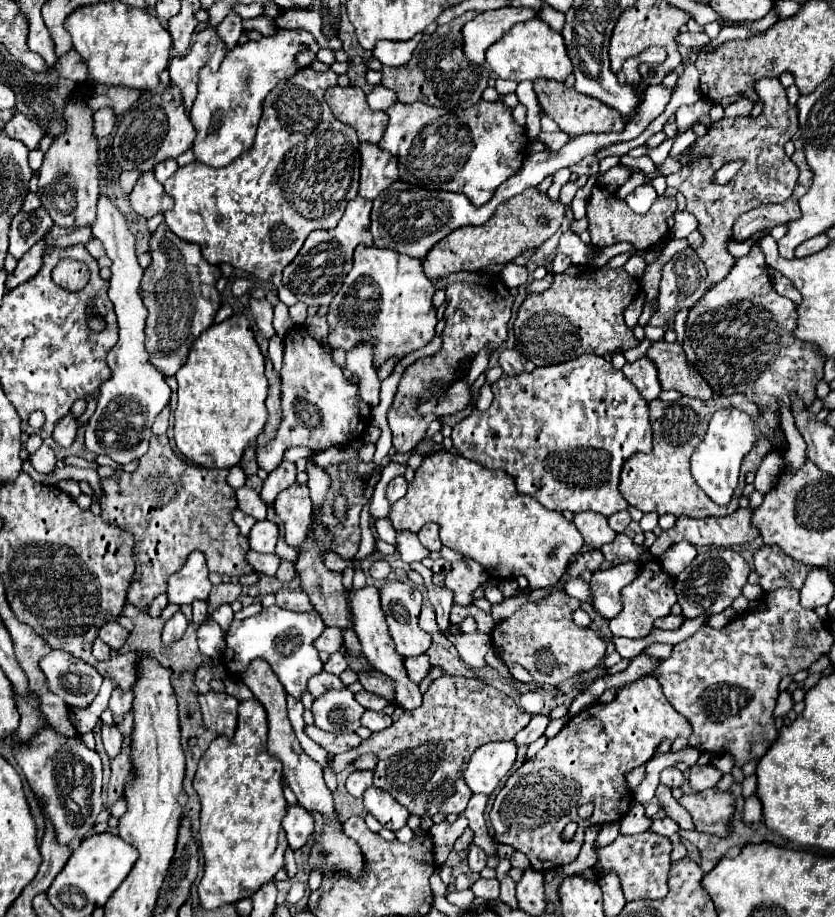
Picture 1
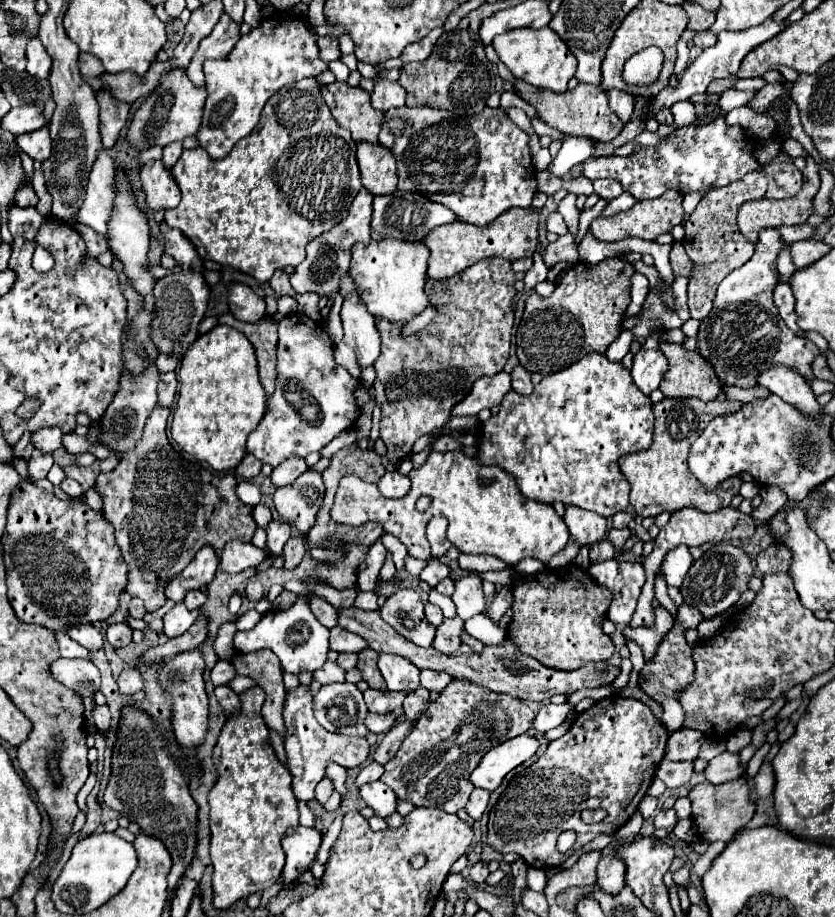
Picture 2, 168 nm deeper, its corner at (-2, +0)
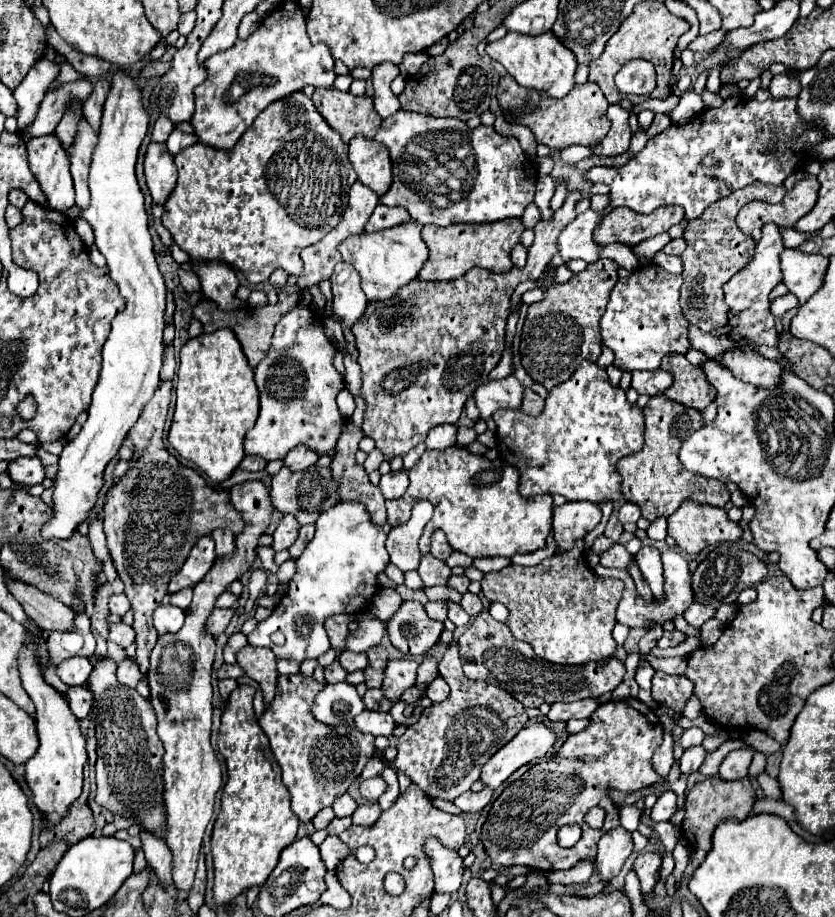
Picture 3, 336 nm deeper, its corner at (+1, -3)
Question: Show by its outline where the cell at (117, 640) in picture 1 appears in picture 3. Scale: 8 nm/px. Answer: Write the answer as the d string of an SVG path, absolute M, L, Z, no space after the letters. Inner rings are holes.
M118 622L118 624L112 624L112 626L110 626L108 640L116 642L118 646L128 648L128 646L134 642L134 638L136 638L136 632L134 632L132 626L128 626L128 624L124 624L124 622Z

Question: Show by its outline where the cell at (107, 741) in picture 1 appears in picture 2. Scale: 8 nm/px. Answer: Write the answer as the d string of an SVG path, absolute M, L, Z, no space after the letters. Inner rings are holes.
M95 707L95 723L97 723L97 729L101 733L107 733L111 729L111 713L109 713L109 707Z

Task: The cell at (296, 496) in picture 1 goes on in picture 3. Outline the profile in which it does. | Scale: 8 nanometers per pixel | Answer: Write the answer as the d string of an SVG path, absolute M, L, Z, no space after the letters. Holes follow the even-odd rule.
M286 466L276 474L272 476L272 490L270 490L270 496L272 496L272 504L278 512L282 514L292 514L296 516L296 520L304 526L304 524L314 524L316 518L330 510L332 506L336 506L340 502L340 496L338 496L338 486L336 486L336 480L332 478L332 472L330 468L320 468L320 466L310 466L308 470L304 472L292 472L288 470Z

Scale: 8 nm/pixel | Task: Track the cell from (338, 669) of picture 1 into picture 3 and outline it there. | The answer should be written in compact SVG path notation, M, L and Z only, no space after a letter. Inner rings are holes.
M346 650L344 654L338 656L338 662L342 664L342 668L344 668L346 672L356 672L356 670L364 670L364 668L368 666L368 656L366 656L364 652L358 654L358 652Z

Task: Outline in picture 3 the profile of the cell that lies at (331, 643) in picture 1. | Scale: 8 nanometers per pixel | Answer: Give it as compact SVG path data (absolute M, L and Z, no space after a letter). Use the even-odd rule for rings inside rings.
M372 612L358 618L358 630L352 632L346 640L346 648L352 652L366 652L368 648L380 644L386 630L386 622L376 618Z

